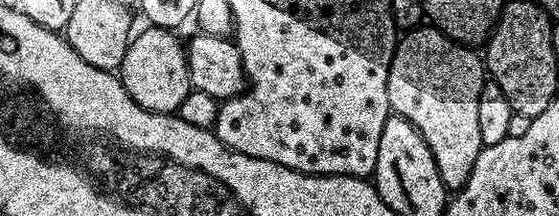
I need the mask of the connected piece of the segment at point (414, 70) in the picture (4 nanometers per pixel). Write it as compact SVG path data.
M423 24L415 30L405 31L399 37L388 72L388 104L391 111L408 120L408 124L412 124L416 132L424 136L424 144L428 144L432 160L436 160L436 172L440 172L440 180L450 192L459 190L468 176L472 176L472 164L476 164L476 156L483 147L480 140L479 105L482 85L488 80L488 74L483 59L479 55L477 58L474 53L471 47L455 42L433 25Z

